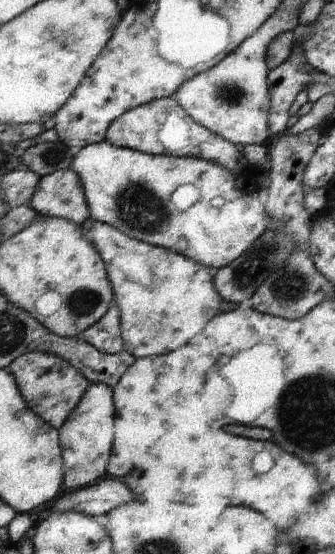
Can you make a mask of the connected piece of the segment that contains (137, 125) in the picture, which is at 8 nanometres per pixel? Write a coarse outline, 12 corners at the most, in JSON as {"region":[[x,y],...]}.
{"region":[[172,97],[127,110],[106,140],[151,155],[192,156],[192,144],[166,152],[158,130],[176,114]]}

